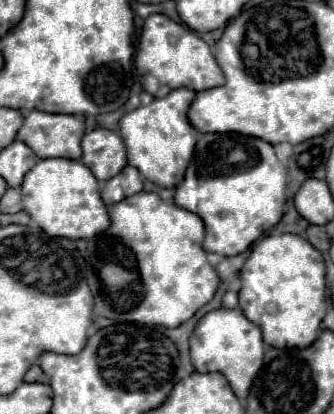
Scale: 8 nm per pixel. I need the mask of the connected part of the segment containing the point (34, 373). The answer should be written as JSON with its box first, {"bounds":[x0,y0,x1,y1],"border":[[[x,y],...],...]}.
{"bounds":[25,365,49,383],"border":[[[33,365],[33,367],[25,373],[25,381],[29,381],[29,383],[49,383],[47,375],[41,371],[39,365]]]}

